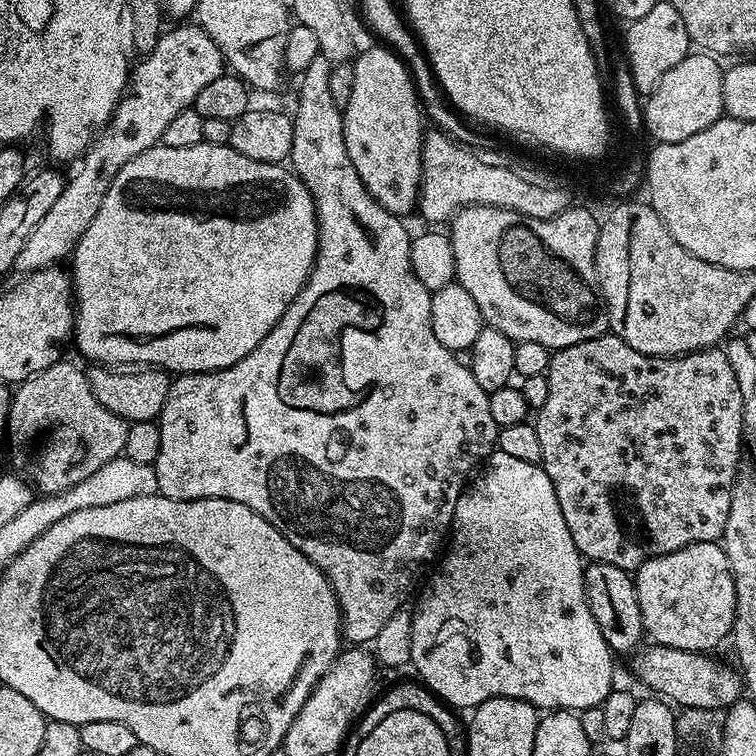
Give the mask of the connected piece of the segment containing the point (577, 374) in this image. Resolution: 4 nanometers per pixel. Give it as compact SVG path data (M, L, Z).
M605 334L574 346L555 349L546 375L550 382L550 398L546 398L546 406L539 408L534 416L538 443L542 445L540 464L550 482L554 482L554 494L558 498L558 506L562 506L566 530L570 530L570 538L574 538L574 546L585 561L618 566L635 573L636 569L655 556L677 552L698 542L721 539L730 512L731 490L742 468L740 439L744 440L746 436L742 390L739 389L734 366L730 366L723 347L704 348L701 352L688 352L685 356L651 356L634 350L634 346L622 342L622 338Z

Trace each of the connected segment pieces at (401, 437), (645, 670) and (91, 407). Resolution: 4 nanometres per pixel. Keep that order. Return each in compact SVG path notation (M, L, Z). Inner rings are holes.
M320 55L318 58L314 58L314 62L310 62L310 66L306 66L304 72L299 73L298 80L300 80L300 93L296 96L296 112L293 111L291 113L294 142L292 143L290 167L292 171L295 172L297 178L304 183L306 190L310 190L310 198L316 207L318 246L316 247L316 261L312 267L312 273L308 275L308 281L302 286L298 298L294 298L294 302L290 302L286 314L282 314L282 318L278 318L274 330L270 330L270 334L266 334L266 338L262 338L262 342L258 342L258 346L254 346L254 350L250 350L250 354L246 354L246 358L242 358L242 362L234 362L234 366L226 366L217 372L185 372L177 375L175 379L172 380L170 390L166 394L166 402L162 406L162 410L158 417L160 433L162 434L162 446L158 449L158 458L156 459L154 467L158 474L158 486L160 487L159 495L170 498L171 500L229 500L230 502L245 504L247 508L254 510L254 514L266 518L266 522L270 522L270 526L274 526L279 532L283 532L286 542L290 542L290 546L294 546L302 554L306 554L306 558L310 558L310 562L314 562L314 566L318 566L318 570L322 570L324 572L324 577L328 579L328 584L332 587L334 595L336 595L336 601L340 604L343 639L352 646L368 646L368 643L370 643L372 639L375 641L377 637L379 637L380 631L385 626L386 622L393 617L394 612L405 607L406 602L404 602L404 599L411 594L412 587L414 587L416 583L418 583L417 585L421 583L420 575L422 575L424 571L426 571L425 573L429 571L428 563L430 563L432 559L435 561L437 557L441 555L442 545L445 543L446 537L449 535L452 526L452 515L456 509L458 498L469 483L473 473L483 465L484 461L492 455L494 449L497 447L498 429L493 416L490 414L490 402L488 401L489 393L484 392L482 386L478 386L478 382L474 379L471 367L469 367L465 361L463 364L463 362L460 361L463 359L461 359L457 353L452 352L446 346L442 346L442 342L438 342L438 338L434 338L434 326L430 322L430 302L432 301L432 293L426 290L426 286L422 286L422 282L418 282L417 276L414 275L414 266L410 266L410 246L412 245L412 236L410 235L410 232L407 232L407 230L404 229L405 221L399 216L390 214L382 206L378 206L378 202L366 190L362 178L358 178L358 170L354 170L354 162L350 162L350 154L346 154L344 113L342 109L336 105L334 98L330 95L330 74L332 73L333 67L333 64L331 64L327 58Z
M649 643L641 647L631 657L632 672L649 688L649 693L663 698L681 709L720 708L727 710L737 703L742 696L741 673L735 667L727 668L724 664L715 664L711 655L690 650L678 650L670 646Z
M61 358L54 362L54 366L46 366L46 370L15 385L11 393L6 438L10 448L10 462L15 467L13 469L21 472L41 495L65 492L82 482L82 478L90 478L94 470L106 466L106 462L123 453L128 426L129 421L106 410L106 406L94 398L85 369L71 364L68 358Z

